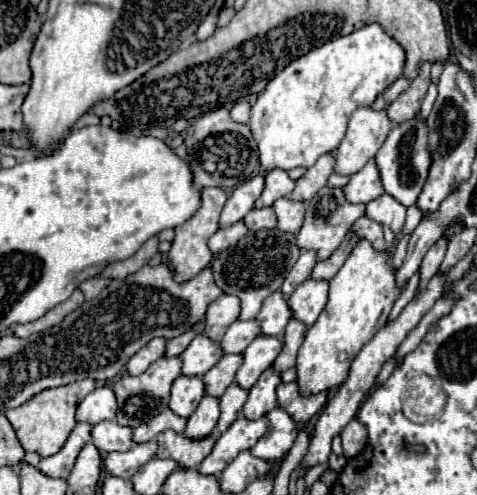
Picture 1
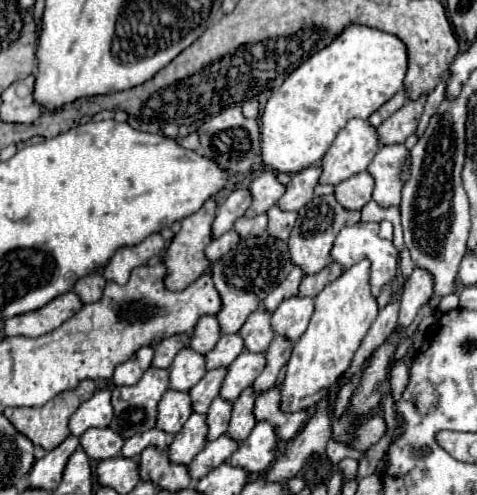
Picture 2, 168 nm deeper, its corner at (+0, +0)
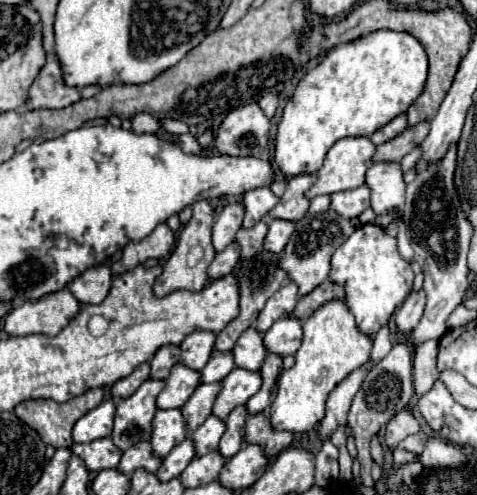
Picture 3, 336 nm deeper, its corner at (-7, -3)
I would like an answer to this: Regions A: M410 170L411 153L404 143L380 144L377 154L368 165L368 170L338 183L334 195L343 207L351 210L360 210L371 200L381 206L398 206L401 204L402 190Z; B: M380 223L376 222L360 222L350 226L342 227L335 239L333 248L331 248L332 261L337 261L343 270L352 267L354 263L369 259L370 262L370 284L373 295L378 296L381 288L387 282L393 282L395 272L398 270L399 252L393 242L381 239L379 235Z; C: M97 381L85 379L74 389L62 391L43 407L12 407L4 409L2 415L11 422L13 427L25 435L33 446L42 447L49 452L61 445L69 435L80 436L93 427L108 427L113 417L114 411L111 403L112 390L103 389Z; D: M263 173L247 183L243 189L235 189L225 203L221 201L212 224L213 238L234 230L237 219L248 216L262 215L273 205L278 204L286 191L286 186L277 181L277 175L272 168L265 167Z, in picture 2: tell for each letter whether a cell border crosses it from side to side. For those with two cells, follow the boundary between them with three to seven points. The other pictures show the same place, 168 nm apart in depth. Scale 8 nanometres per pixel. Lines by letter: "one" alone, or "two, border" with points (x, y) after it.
A: two, border (368, 169), (368, 173), (373, 179), (372, 199)
B: one
C: two, border (99, 386), (70, 415), (68, 428), (71, 434)
D: two, border (246, 186), (251, 198), (250, 205), (245, 212), (246, 215)

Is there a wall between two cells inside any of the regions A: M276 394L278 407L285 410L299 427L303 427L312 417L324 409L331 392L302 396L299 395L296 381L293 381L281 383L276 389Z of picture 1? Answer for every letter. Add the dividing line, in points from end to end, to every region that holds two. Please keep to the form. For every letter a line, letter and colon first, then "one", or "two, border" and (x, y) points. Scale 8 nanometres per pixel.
A: one

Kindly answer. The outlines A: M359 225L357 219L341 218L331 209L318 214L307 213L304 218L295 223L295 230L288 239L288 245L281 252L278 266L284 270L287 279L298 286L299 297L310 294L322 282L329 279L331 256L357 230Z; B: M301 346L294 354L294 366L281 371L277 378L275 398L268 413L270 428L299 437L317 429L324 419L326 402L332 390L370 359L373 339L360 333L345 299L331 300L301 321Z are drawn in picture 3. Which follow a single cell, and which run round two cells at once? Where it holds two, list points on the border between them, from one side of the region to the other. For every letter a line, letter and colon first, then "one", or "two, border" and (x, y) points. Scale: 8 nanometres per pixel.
A: one
B: one

